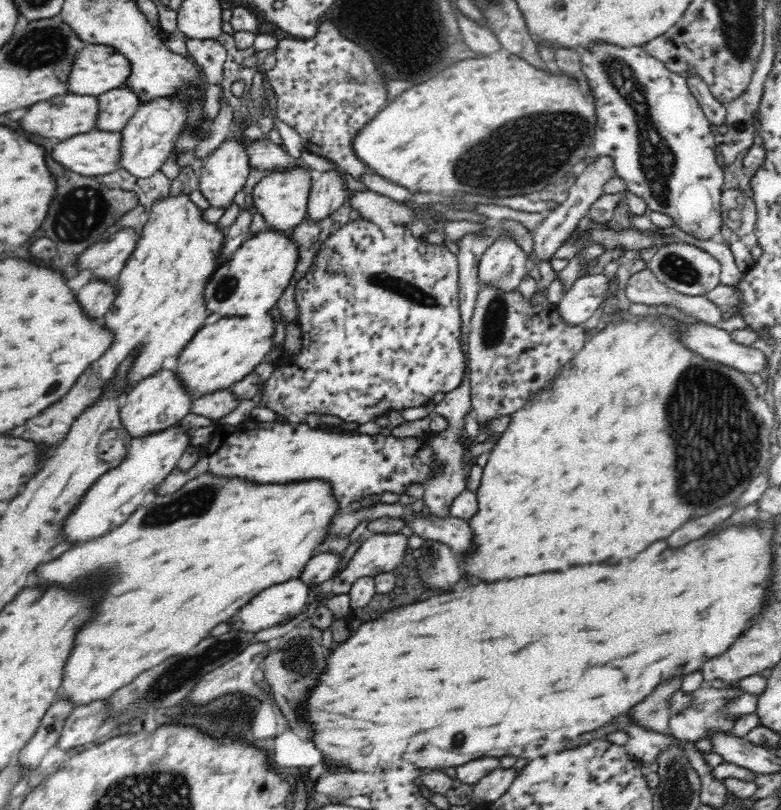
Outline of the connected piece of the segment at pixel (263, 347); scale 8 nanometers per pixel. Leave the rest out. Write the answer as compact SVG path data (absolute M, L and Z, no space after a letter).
M268 313L220 318L194 334L177 355L178 364L173 373L192 398L231 388L234 383L252 373L258 364L265 362L268 352L274 352L273 334L274 322Z

